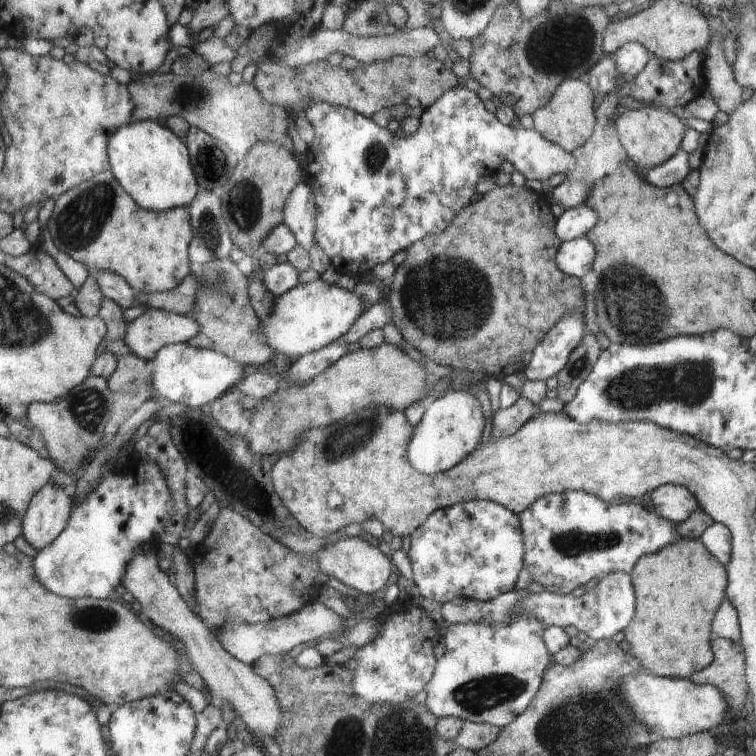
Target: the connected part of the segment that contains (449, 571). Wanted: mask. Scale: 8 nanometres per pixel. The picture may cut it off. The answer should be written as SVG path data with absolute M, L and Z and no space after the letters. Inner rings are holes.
M476 499L438 509L425 524L411 534L409 556L415 590L420 599L431 598L444 604L456 597L492 601L506 591L516 588L516 578L525 566L525 541L521 519L501 503Z

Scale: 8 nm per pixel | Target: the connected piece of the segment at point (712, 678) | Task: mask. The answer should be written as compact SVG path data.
M713 640L714 662L694 673L690 680L699 685L716 685L729 700L730 715L740 716L748 688L744 680L744 653L738 641Z

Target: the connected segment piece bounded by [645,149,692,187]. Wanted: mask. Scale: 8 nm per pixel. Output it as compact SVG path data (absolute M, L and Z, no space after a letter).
M679 150L669 161L646 172L645 177L655 187L680 185L692 169L688 165L688 153Z

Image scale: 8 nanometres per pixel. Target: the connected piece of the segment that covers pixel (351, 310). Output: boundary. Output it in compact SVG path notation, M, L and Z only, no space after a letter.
M322 279L300 283L276 298L272 310L259 320L261 338L274 352L286 354L295 361L344 337L363 310L362 301L356 293L337 284L331 285Z

